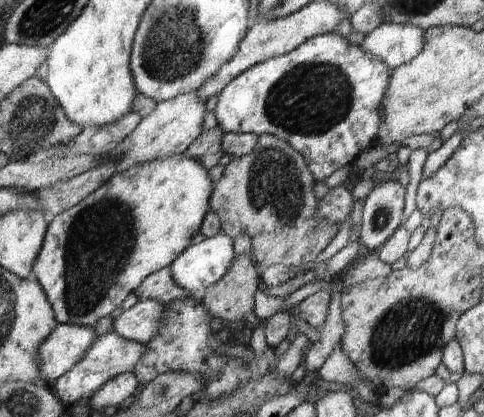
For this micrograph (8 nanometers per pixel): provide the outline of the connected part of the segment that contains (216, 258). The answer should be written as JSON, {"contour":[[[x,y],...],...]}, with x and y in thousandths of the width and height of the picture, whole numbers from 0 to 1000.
{"contour":[[[457,554],[446,566],[424,571],[417,580],[393,588],[380,604],[372,604],[351,633],[355,667],[374,693],[413,717],[426,691],[446,681],[471,652],[486,612],[481,573]]]}

